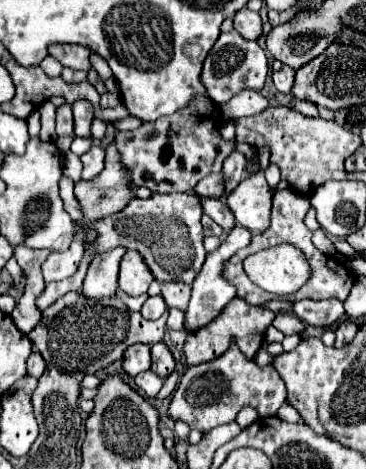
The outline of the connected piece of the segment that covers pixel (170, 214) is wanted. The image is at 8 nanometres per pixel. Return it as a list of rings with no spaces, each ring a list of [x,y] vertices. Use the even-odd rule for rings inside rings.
[[[153,192],[151,198],[141,200],[135,198],[131,200],[131,204],[107,218],[99,218],[95,222],[83,224],[85,230],[95,230],[97,238],[95,244],[85,246],[85,256],[79,264],[79,270],[75,272],[73,278],[67,278],[59,284],[49,284],[45,288],[45,292],[39,296],[37,300],[37,308],[45,310],[47,306],[51,306],[57,298],[65,296],[67,292],[79,292],[81,284],[85,280],[87,268],[91,264],[91,260],[107,250],[113,250],[117,246],[125,248],[125,250],[137,250],[145,264],[149,266],[151,274],[155,276],[157,282],[167,284],[167,282],[183,282],[183,284],[191,284],[197,276],[197,272],[203,266],[205,260],[205,248],[203,248],[203,228],[201,228],[201,204],[199,198],[195,194],[181,194],[181,192],[171,192],[171,194],[159,194]]]

